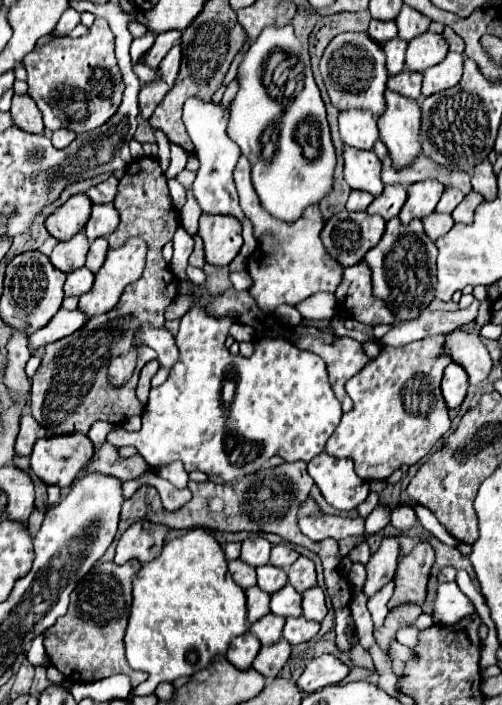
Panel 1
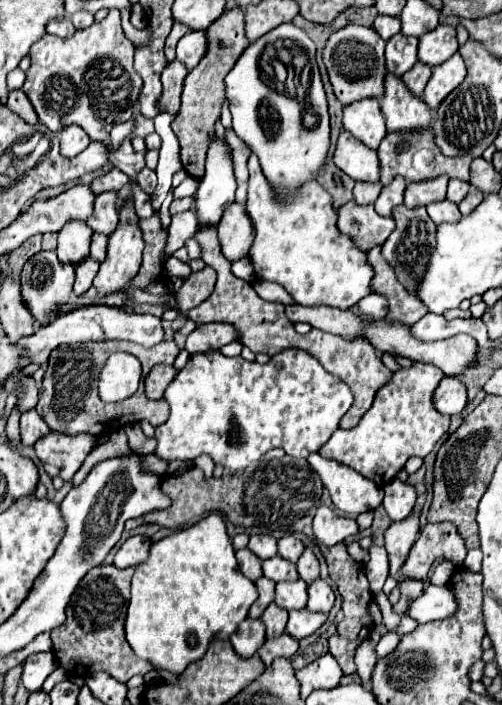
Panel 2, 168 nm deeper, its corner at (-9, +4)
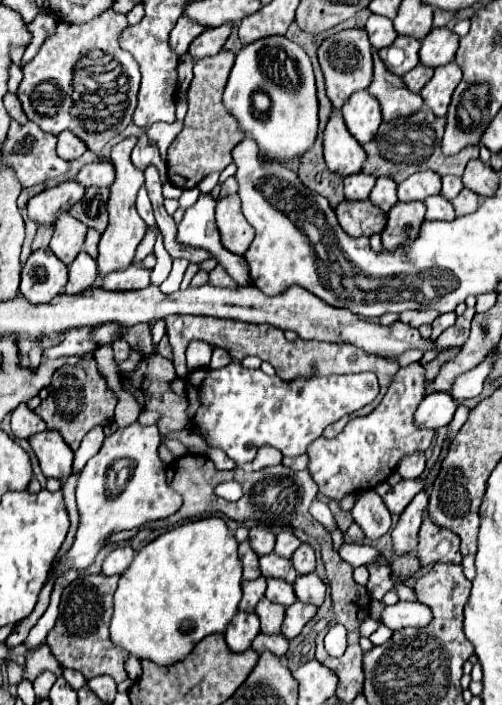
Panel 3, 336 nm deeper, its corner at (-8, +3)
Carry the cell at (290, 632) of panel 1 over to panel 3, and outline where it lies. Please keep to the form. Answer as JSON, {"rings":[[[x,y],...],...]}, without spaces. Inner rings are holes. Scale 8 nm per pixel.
{"rings":[[[293,603],[287,607],[287,613],[285,613],[285,621],[283,621],[283,629],[281,633],[287,637],[287,639],[293,639],[301,633],[301,629],[317,615],[317,607],[315,605],[305,605],[305,603]]]}

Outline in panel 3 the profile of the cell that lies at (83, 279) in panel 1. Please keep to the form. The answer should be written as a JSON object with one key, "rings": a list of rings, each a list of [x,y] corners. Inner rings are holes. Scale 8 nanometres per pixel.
{"rings":[[[81,251],[77,255],[77,259],[69,265],[69,281],[67,281],[65,293],[75,295],[75,293],[81,293],[81,291],[89,289],[93,285],[95,277],[97,277],[95,259],[91,259],[85,251]]]}

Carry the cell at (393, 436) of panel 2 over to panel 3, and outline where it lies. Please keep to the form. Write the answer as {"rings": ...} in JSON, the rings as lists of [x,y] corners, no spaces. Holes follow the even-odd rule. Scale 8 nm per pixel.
{"rings":[[[411,363],[397,371],[383,401],[365,417],[355,417],[333,439],[319,437],[307,449],[309,473],[319,485],[319,491],[331,499],[343,499],[345,495],[375,489],[395,473],[399,459],[415,453],[425,453],[435,437],[431,429],[419,429],[415,423],[415,411],[427,393],[425,369],[421,363]]]}

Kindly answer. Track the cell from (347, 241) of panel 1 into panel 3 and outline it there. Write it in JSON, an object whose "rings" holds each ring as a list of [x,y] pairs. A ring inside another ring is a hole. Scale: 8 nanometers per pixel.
{"rings":[[[369,199],[365,201],[343,201],[335,209],[339,225],[351,237],[371,237],[383,231],[387,215],[379,211]]]}

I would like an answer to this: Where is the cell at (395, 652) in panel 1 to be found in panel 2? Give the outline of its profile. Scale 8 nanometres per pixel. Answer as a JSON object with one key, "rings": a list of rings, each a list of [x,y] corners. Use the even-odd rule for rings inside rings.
{"rings":[[[386,634],[386,636],[382,636],[380,642],[376,644],[376,654],[382,658],[382,656],[394,652],[396,644],[398,644],[398,636],[394,636],[394,634]]]}

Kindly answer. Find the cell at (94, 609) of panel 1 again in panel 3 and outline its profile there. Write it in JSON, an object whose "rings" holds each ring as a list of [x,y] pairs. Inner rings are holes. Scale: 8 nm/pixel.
{"rings":[[[81,573],[79,579],[69,583],[63,589],[61,605],[59,605],[59,619],[55,627],[51,629],[51,635],[47,635],[47,645],[51,647],[51,653],[59,661],[61,667],[77,669],[85,675],[85,679],[91,679],[95,675],[111,675],[115,683],[121,683],[129,679],[125,671],[125,661],[129,657],[127,651],[121,647],[115,647],[109,637],[109,623],[113,617],[113,593],[117,589],[119,575],[85,575]]]}

